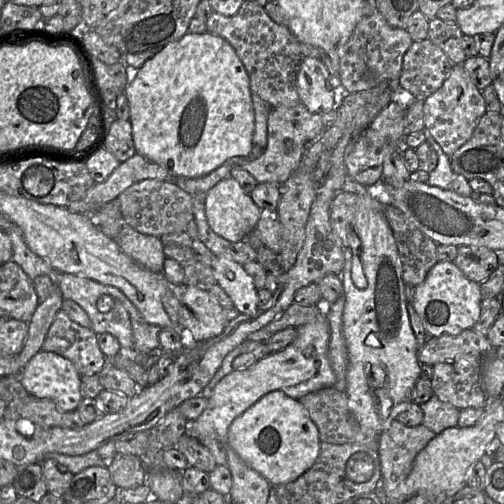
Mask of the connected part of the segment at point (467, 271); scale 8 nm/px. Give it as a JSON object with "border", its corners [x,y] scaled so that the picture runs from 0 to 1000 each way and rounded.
{"border":[[[907,488],[905,528],[933,556],[954,563],[992,524],[992,502],[960,488]]]}

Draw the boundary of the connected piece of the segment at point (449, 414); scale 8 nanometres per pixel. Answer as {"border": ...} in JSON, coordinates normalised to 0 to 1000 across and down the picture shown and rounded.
{"border":[[[859,784],[847,798],[833,802],[841,819],[837,843],[857,853],[865,863],[887,849],[907,847],[913,813],[877,798]]]}

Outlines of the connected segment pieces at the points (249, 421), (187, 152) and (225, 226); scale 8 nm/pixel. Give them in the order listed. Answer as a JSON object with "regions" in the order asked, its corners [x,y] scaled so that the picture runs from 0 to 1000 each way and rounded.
{"regions":[[[[538,776],[468,827],[452,853],[452,881],[540,964],[587,952],[629,913],[635,865],[609,812],[560,776]]],[[[373,63],[359,77],[333,85],[317,103],[294,117],[276,135],[264,161],[248,173],[248,187],[256,202],[256,240],[260,242],[262,274],[270,304],[292,317],[327,331],[343,347],[371,353],[401,351],[442,327],[456,313],[494,312],[498,304],[502,292],[504,222],[498,200],[494,151],[464,95],[454,83],[435,71],[413,63],[403,67],[381,67]]],[[[460,351],[435,359],[407,385],[407,427],[421,456],[458,480],[476,478],[504,456],[518,415]]]]}

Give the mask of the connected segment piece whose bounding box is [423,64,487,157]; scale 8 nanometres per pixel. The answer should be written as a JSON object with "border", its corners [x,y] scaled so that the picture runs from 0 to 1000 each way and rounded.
{"border":[[[901,129],[877,173],[839,198],[843,252],[893,312],[937,270],[952,234],[966,222],[958,187],[935,163],[919,129]]]}

